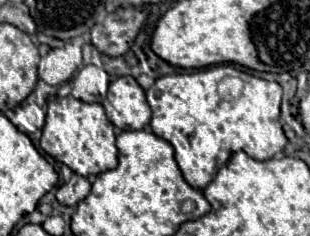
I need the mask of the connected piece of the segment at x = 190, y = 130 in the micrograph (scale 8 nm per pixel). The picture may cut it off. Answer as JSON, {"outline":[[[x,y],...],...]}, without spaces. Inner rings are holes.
{"outline":[[[232,64],[209,66],[191,73],[175,73],[161,76],[155,80],[147,92],[149,106],[153,110],[151,130],[171,142],[175,148],[175,160],[183,172],[183,178],[193,188],[205,188],[229,160],[233,152],[247,152],[255,160],[269,160],[283,152],[287,138],[279,122],[279,104],[281,104],[281,86],[277,82],[267,82],[259,76],[244,72]]]}

